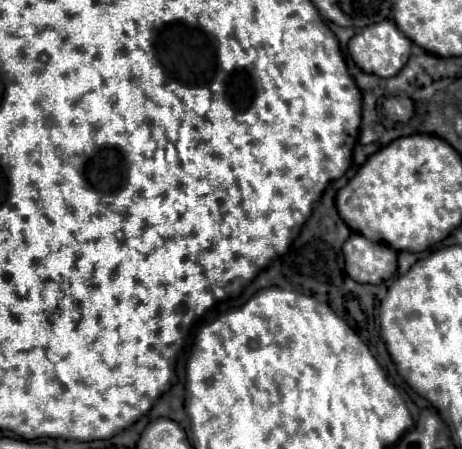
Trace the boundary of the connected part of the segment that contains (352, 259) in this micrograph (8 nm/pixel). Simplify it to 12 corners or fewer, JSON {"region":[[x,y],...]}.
{"region":[[352,233],[346,273],[378,285],[396,275],[398,253]]}

